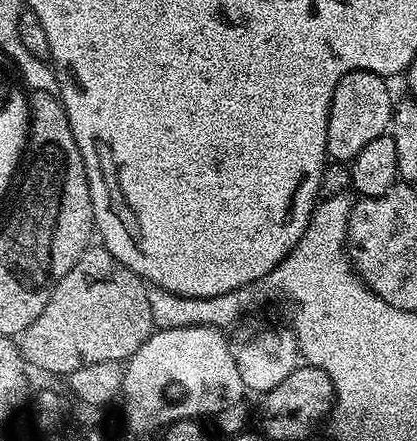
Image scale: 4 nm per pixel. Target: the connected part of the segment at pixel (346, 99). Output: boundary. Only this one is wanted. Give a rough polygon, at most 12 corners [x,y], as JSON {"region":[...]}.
{"region":[[386,76],[335,85],[325,154],[348,164],[393,122]]}

